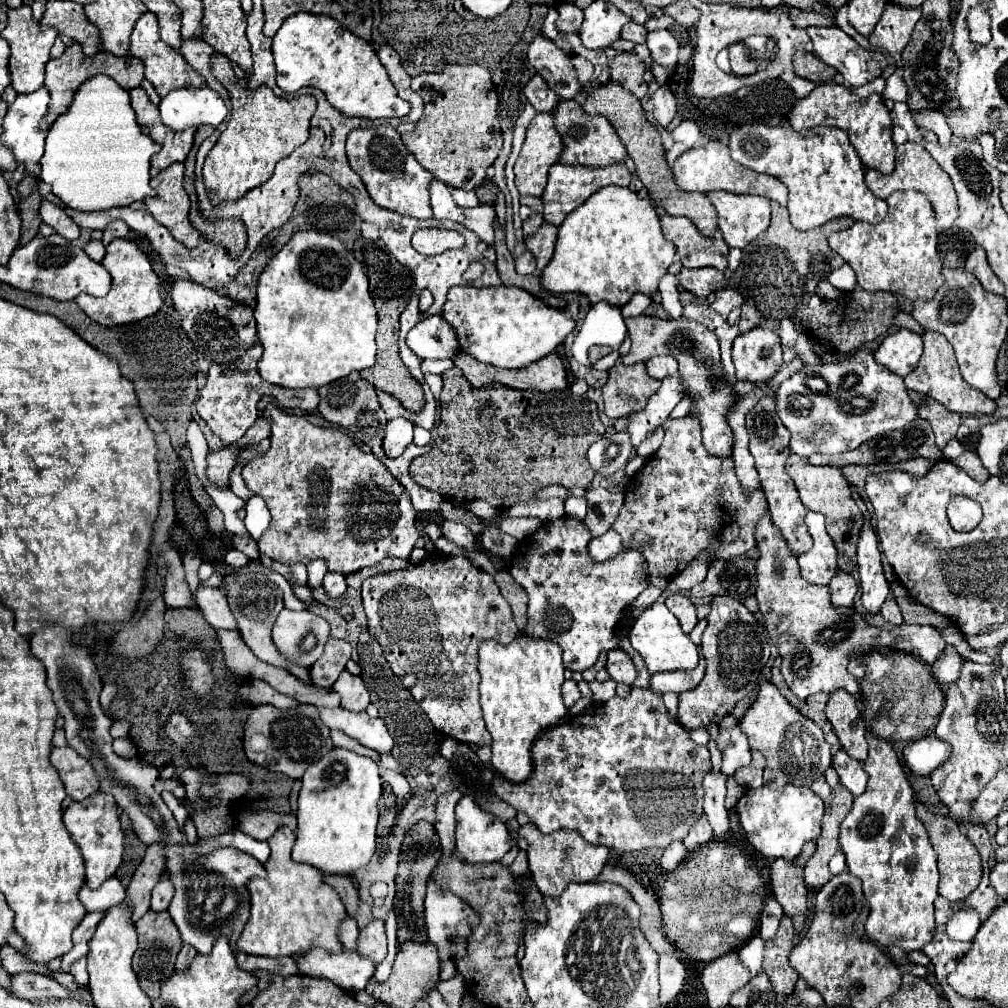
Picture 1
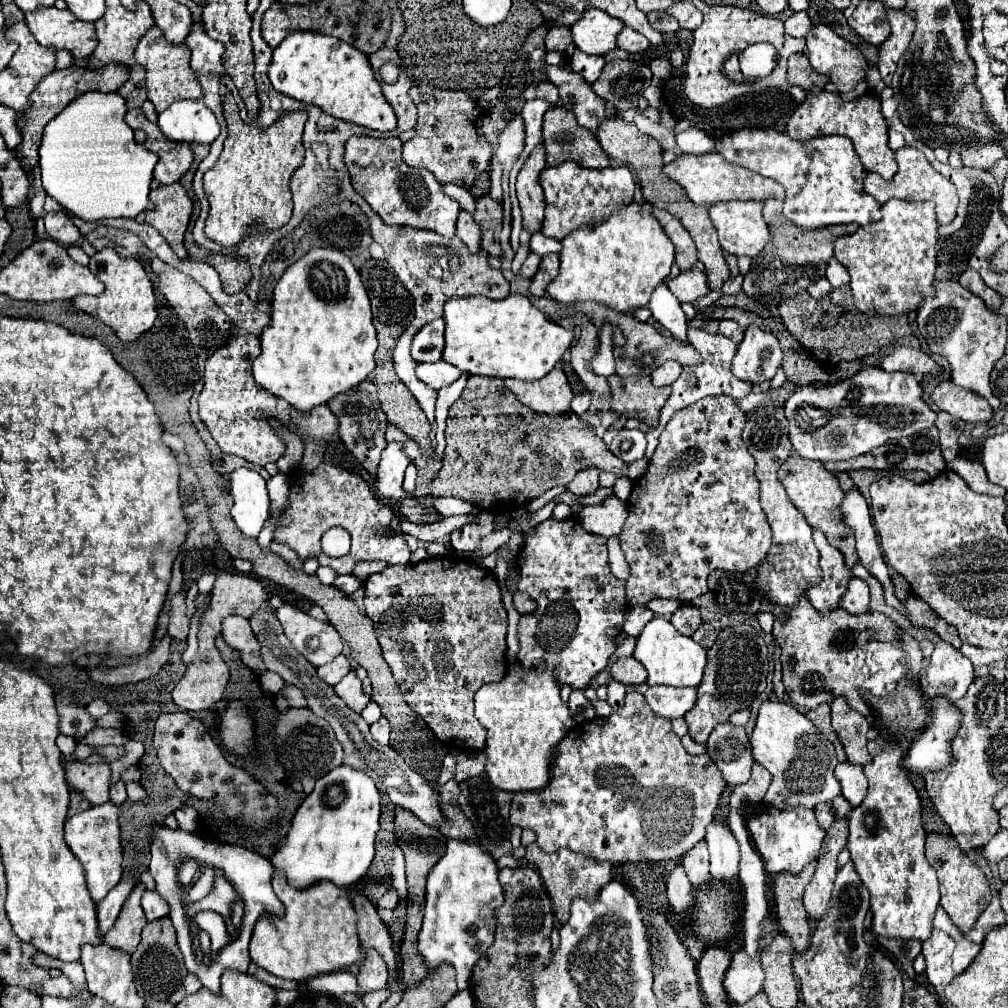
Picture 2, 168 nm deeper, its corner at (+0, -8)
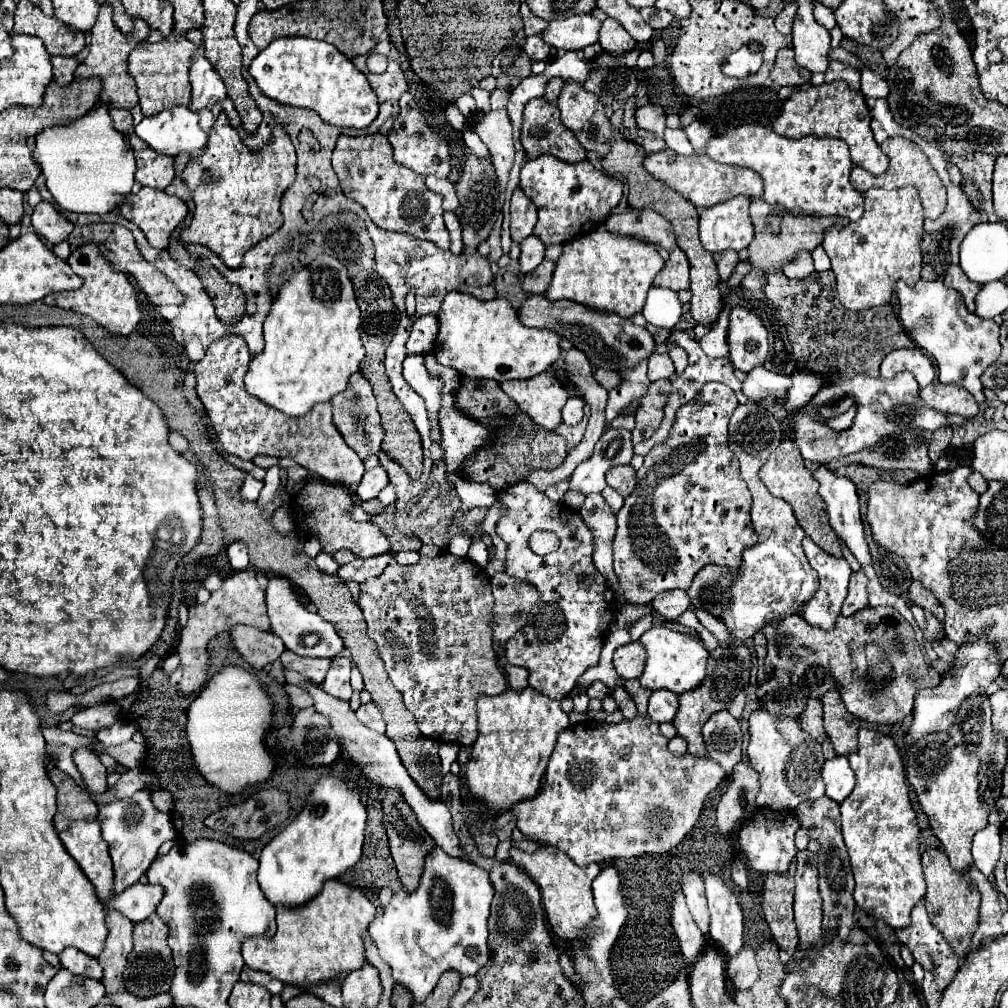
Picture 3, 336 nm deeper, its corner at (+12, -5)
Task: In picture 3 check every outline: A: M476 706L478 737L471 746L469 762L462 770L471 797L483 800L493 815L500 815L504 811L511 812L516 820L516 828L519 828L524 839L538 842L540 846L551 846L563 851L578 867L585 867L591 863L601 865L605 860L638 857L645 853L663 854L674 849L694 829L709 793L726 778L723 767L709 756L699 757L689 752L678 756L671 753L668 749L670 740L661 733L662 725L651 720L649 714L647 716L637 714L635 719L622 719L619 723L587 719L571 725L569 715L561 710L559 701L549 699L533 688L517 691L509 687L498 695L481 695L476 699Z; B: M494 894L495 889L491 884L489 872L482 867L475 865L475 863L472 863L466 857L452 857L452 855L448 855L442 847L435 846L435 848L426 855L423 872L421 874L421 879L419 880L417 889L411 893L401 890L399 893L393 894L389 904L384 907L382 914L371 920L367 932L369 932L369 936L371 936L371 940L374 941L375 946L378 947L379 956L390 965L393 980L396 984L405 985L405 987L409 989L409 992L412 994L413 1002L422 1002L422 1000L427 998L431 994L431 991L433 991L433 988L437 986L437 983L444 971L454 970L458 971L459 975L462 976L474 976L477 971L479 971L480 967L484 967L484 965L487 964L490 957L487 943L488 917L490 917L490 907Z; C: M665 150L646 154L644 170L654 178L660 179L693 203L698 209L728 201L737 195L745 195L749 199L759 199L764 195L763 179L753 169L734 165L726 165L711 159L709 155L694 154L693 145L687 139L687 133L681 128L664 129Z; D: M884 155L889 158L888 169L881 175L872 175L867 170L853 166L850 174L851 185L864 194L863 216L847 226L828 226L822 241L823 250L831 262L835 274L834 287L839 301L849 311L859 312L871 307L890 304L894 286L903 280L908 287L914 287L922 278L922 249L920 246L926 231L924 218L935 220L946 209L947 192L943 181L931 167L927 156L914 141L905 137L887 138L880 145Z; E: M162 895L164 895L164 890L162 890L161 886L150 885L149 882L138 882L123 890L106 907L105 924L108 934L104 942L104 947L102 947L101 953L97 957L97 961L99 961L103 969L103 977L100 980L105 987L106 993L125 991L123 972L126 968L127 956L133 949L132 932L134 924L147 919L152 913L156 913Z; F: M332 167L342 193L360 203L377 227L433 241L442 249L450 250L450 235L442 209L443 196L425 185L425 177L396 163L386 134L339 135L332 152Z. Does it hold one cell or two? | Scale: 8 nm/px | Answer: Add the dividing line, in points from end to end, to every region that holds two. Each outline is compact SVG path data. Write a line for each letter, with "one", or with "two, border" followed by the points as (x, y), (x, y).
A: two, border (570, 726), (567, 726), (556, 737), (536, 794), (515, 802), (510, 807), (510, 811)
B: one
C: two, border (666, 148), (670, 148), (679, 154), (694, 154)
D: two, border (864, 194), (872, 187), (891, 189), (912, 185), (918, 191), (924, 217)
E: two, border (107, 907), (119, 910), (133, 924)
F: one

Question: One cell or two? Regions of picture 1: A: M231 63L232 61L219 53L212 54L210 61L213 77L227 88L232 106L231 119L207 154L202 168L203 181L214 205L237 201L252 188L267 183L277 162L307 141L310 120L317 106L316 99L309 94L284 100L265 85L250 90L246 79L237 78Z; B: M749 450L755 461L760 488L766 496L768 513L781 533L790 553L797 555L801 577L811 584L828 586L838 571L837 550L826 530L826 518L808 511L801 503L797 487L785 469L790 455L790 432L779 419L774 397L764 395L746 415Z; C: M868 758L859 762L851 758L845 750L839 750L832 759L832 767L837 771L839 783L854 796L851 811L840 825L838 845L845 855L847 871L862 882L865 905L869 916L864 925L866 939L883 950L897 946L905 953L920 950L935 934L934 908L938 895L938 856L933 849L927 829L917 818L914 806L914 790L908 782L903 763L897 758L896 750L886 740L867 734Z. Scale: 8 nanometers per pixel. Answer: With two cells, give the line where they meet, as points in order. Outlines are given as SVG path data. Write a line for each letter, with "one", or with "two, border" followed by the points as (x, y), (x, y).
A: one
B: two, border (808, 511), (803, 520), (810, 535), (811, 544), (808, 549), (797, 555)
C: two, border (862, 762), (862, 768), (867, 775), (867, 780), (864, 790), (854, 797)

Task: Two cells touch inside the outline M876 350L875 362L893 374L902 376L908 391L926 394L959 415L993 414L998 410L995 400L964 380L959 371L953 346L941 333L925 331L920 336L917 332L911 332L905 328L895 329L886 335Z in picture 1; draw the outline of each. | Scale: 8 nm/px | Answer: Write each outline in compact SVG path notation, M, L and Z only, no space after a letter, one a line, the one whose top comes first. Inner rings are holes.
M905 328L886 335L874 353L877 364L897 376L905 377L913 371L922 356L922 336Z
M925 331L922 335L922 356L917 366L910 374L903 377L905 387L908 391L915 391L926 394L934 398L939 404L959 415L983 415L993 414L998 410L995 400L986 396L985 393L964 380L959 371L957 359L953 346L947 341L947 338L941 333L934 331Z

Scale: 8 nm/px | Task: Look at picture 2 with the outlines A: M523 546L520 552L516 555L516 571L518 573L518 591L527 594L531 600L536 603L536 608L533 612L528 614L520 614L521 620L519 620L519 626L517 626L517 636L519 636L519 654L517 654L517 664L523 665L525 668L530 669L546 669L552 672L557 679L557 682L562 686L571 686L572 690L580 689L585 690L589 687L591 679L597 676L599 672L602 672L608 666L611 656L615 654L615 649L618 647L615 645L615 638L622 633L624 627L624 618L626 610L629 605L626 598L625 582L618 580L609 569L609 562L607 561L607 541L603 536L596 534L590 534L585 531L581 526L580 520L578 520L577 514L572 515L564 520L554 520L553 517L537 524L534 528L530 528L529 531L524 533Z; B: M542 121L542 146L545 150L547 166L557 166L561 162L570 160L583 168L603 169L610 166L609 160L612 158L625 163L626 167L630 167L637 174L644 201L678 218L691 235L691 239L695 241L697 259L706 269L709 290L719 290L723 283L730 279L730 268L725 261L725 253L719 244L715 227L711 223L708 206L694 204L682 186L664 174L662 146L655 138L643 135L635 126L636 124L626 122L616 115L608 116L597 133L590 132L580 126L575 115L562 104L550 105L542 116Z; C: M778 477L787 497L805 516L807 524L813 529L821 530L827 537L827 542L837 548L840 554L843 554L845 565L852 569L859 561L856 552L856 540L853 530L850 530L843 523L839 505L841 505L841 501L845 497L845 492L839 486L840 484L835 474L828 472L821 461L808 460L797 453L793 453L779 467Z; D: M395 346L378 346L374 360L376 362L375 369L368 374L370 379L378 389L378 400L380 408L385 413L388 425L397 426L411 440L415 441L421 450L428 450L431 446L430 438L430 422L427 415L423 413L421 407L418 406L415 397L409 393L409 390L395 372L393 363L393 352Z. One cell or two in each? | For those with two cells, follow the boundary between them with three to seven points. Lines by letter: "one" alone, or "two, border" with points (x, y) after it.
A: one
B: two, border (596, 133), (595, 137), (609, 159)
C: one
D: one

